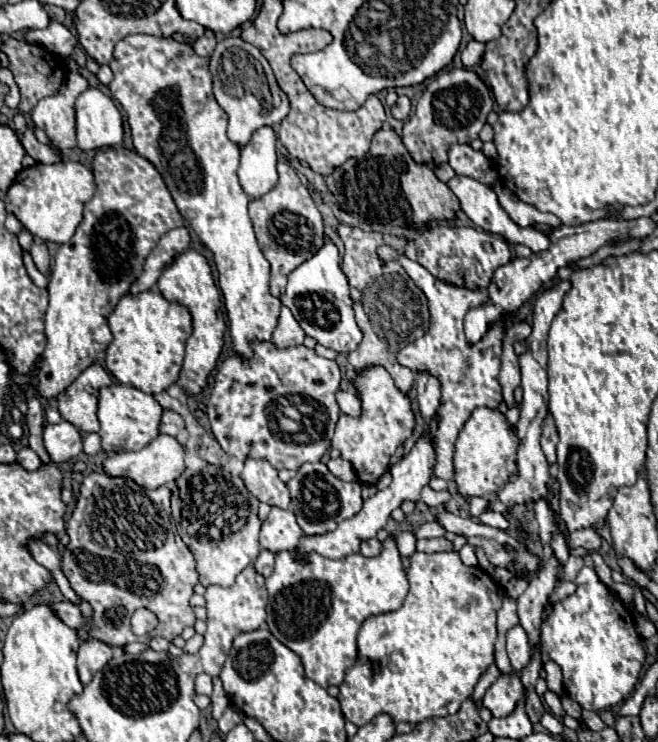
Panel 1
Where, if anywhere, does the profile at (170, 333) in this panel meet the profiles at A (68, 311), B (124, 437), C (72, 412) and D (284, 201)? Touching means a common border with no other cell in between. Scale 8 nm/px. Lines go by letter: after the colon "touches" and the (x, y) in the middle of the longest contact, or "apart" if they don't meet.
A: touches (108, 322)
B: touches (134, 386)
C: touches (110, 374)
D: apart

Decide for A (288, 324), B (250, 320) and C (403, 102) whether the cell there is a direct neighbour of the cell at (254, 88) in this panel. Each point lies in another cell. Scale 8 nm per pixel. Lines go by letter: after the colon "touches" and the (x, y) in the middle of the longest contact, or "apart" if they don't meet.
A: apart
B: touches (221, 106)
C: apart

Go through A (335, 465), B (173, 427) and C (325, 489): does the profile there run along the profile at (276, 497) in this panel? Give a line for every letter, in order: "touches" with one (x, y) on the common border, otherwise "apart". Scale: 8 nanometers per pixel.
A: apart
B: apart
C: touches (289, 494)

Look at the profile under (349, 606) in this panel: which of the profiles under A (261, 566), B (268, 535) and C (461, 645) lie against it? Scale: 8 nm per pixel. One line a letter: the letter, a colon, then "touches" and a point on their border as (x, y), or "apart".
A: touches (273, 567)
B: touches (285, 549)
C: touches (370, 616)

